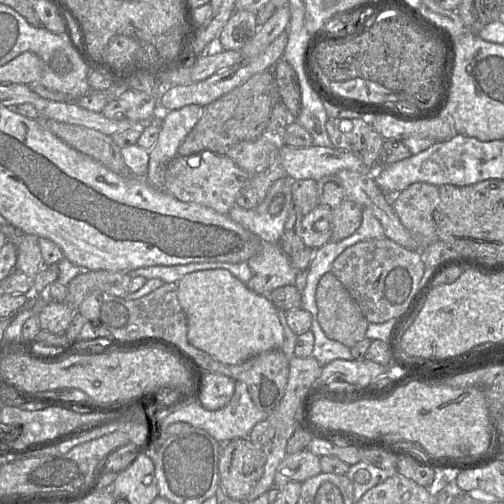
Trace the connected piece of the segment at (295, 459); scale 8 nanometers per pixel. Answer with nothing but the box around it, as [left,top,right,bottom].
[274,449,321,484]

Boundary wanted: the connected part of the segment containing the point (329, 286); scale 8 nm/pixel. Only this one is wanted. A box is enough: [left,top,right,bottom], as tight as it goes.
[315,272,369,348]

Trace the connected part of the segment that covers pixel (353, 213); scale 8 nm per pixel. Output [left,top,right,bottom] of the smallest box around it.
[331,198,363,242]

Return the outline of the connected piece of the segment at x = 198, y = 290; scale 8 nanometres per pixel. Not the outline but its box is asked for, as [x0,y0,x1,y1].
[177,270,284,364]

